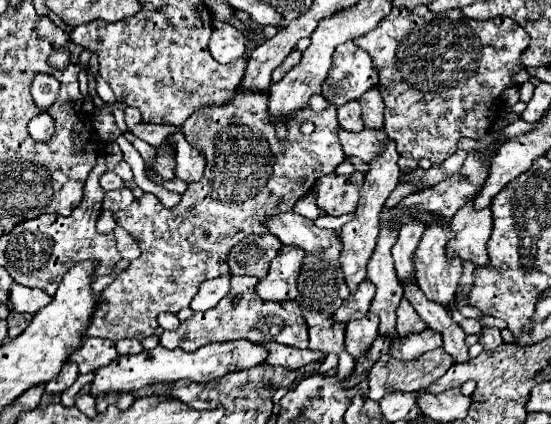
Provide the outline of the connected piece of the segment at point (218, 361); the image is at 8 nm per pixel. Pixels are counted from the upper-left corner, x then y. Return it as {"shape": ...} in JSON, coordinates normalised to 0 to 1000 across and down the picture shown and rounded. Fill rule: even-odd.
{"shape":[[[416,802],[416,807],[390,807],[365,816],[358,830],[336,830],[328,821],[303,825],[296,816],[285,816],[278,825],[260,825],[241,840],[212,840],[201,858],[176,873],[172,896],[165,906],[165,929],[180,934],[191,925],[245,925],[267,906],[285,901],[318,901],[328,892],[350,896],[350,901],[379,901],[408,887],[412,877],[445,873],[466,858],[477,858],[485,844],[485,821],[448,807],[448,802]]]}

